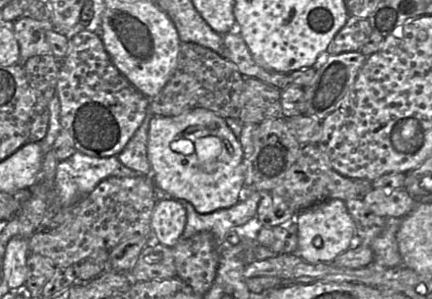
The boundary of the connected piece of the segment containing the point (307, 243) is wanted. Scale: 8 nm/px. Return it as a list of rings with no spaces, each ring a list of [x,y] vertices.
[[[343,200],[316,203],[300,211],[295,218],[298,226],[296,254],[309,263],[332,263],[356,243],[356,227]]]

